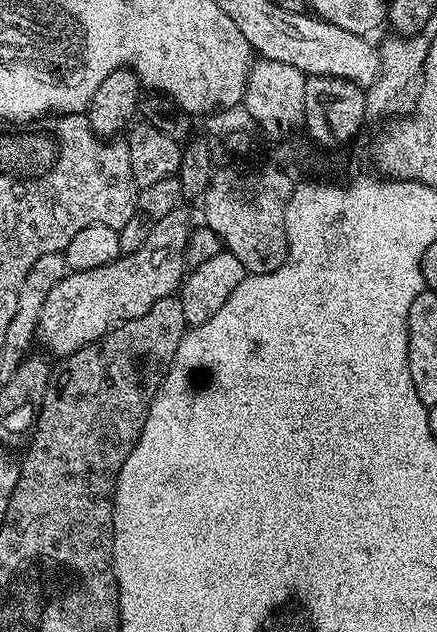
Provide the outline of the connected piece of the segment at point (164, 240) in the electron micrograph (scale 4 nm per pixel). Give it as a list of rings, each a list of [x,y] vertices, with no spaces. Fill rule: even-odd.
[[[176,207],[156,221],[135,252],[119,256],[108,262],[108,266],[96,266],[96,270],[70,272],[52,286],[44,310],[40,310],[36,339],[39,345],[42,343],[47,348],[45,351],[51,357],[71,356],[101,336],[107,336],[112,328],[126,320],[148,314],[160,298],[168,298],[179,291],[188,272],[184,250],[192,227],[190,216],[184,209]]]

